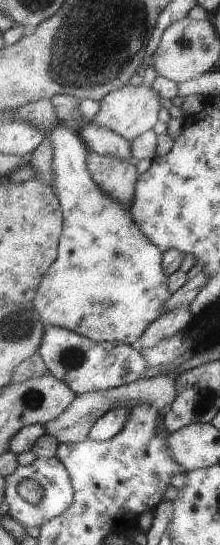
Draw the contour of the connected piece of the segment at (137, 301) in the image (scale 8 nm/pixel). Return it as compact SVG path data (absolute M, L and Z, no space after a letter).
M62 123L45 134L48 139L52 139L56 149L54 187L63 206L66 229L61 239L59 260L52 265L44 279L34 305L42 313L48 327L61 326L89 339L135 346L144 337L144 333L163 317L164 307L173 297L170 289L171 275L168 275L164 267L165 253L150 241L141 225L136 223L131 209L126 209L118 199L110 197L96 183L89 169L90 148L80 132Z

